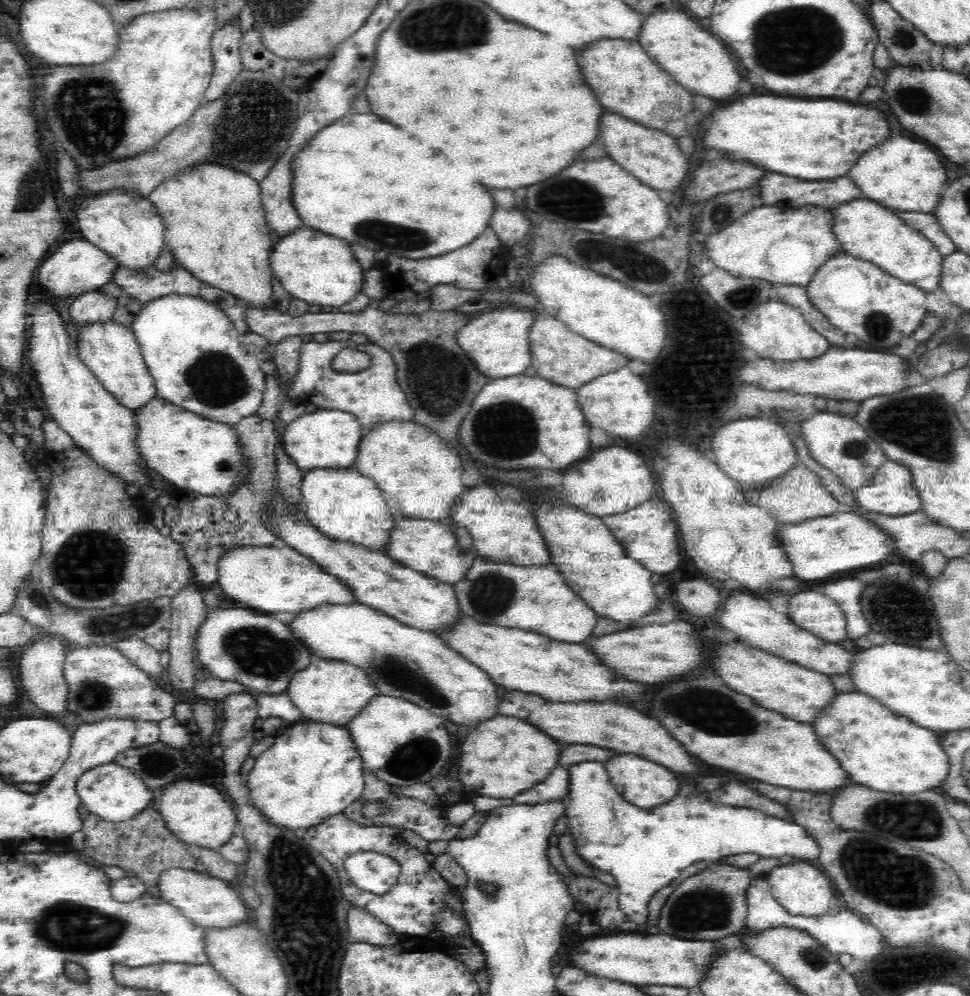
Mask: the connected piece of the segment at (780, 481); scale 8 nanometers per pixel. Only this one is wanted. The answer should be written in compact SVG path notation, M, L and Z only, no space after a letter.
M794 462L784 474L771 480L759 492L759 507L764 509L777 523L796 524L812 518L825 517L841 509L841 504L821 484L816 473L813 473L804 463Z

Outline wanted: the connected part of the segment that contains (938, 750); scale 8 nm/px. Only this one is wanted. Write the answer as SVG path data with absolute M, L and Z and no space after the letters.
M835 691L828 704L822 704L813 713L809 726L816 743L837 761L851 784L879 792L915 794L936 789L944 783L948 764L941 741L934 732L893 713L864 693Z

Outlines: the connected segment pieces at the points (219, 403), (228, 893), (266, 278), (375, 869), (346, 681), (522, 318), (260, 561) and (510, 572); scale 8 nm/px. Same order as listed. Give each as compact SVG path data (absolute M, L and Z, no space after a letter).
M191 293L161 294L142 303L130 327L158 396L227 425L257 413L267 386L266 374L218 303Z
M166 868L158 874L156 882L162 900L203 928L226 928L246 918L247 907L227 882L214 878L207 872L200 873L194 868Z
M216 160L192 162L164 176L148 197L163 217L164 243L188 272L206 284L252 302L252 305L266 305L272 294L269 256L273 248L261 205L261 188L259 181L248 173L228 166L231 165L218 164Z
M356 852L344 861L344 870L363 892L383 896L399 882L401 864L379 852Z
M322 659L311 660L306 668L296 672L290 678L285 693L288 700L292 701L292 706L300 712L301 722L316 722L334 727L344 727L372 696L377 695L362 671L344 663Z
M488 309L479 314L475 314L468 319L462 328L456 330L452 343L468 357L472 366L486 376L486 378L500 378L500 376L516 376L523 373L527 366L531 364L528 350L528 326L532 324L532 314L529 312L520 312L520 310L494 310L488 312Z
M232 544L228 548L222 549L221 556L216 558L216 575L214 582L220 586L220 590L240 602L244 608L254 608L260 612L284 612L284 614L298 612L304 608L312 608L313 605L320 604L321 601L341 601L352 600L352 595L336 582L336 579L320 571L316 564L294 552L288 545L275 544Z
M477 556L451 587L459 610L476 620L522 628L563 643L578 644L586 640L598 622L596 611L567 585L558 567L550 562L514 566Z

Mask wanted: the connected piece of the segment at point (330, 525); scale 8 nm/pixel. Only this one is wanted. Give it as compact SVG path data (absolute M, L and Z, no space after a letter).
M312 468L301 474L300 494L303 510L316 528L326 532L328 536L338 540L351 540L356 544L363 544L366 548L374 548L378 551L388 540L388 532L392 528L394 516L389 514L387 502L381 495L380 489L374 481L367 476L362 476L354 468Z

